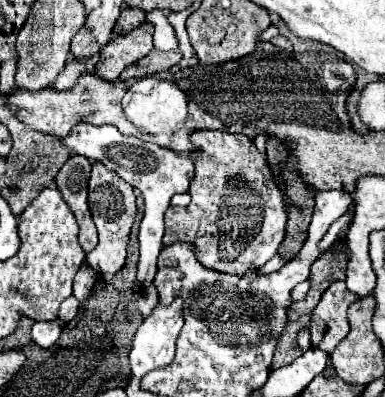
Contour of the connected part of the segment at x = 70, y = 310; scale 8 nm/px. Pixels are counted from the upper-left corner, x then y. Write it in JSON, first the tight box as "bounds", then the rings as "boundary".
{"bounds":[58,295,80,323],"boundary":[[[72,295],[68,299],[64,300],[60,306],[58,318],[64,323],[70,322],[75,318],[80,308],[80,303]]]}

